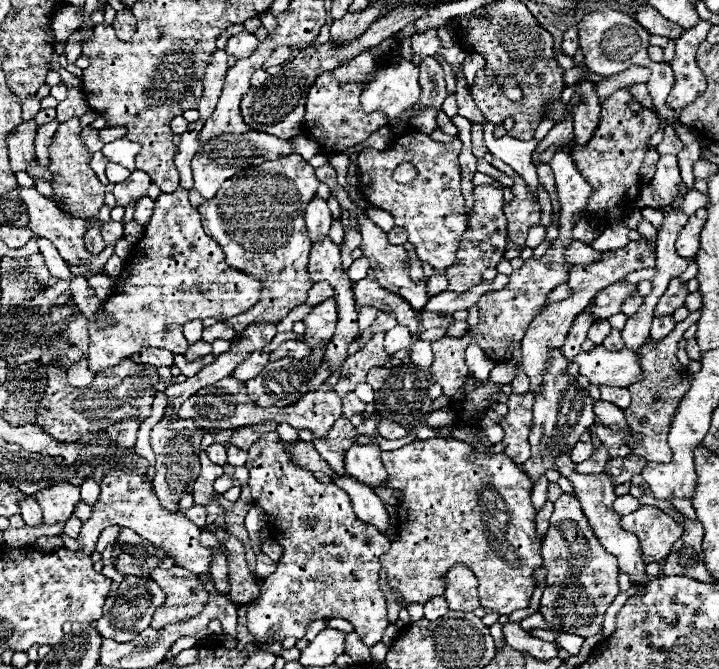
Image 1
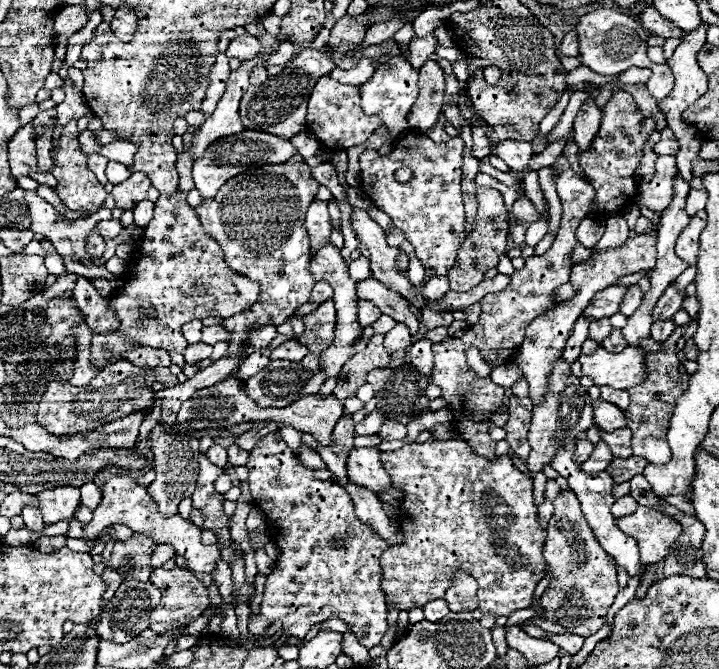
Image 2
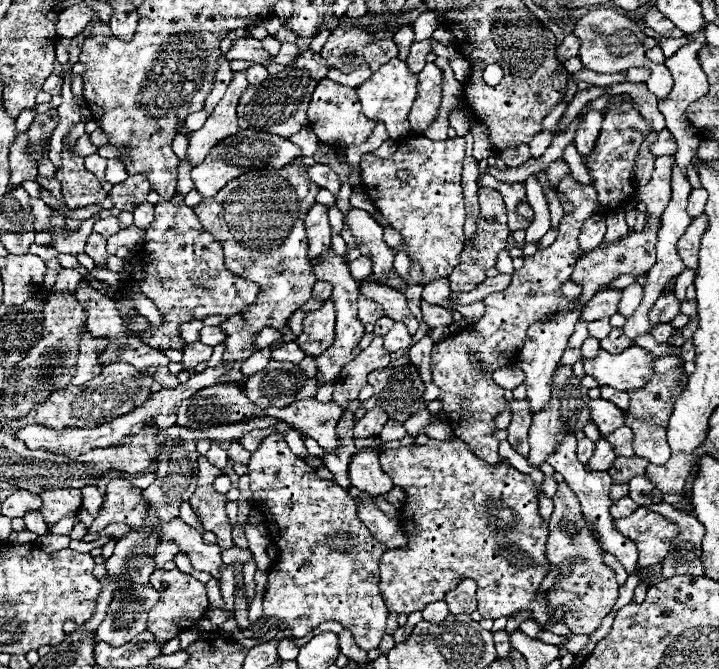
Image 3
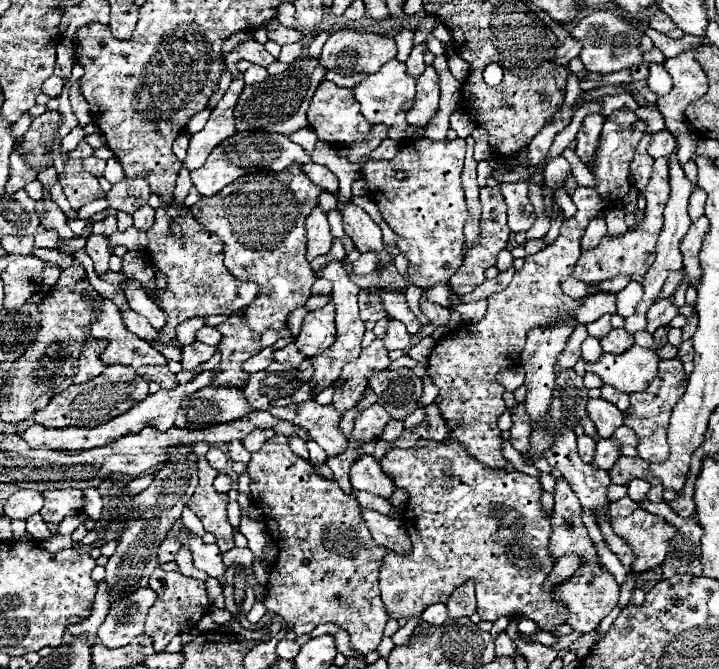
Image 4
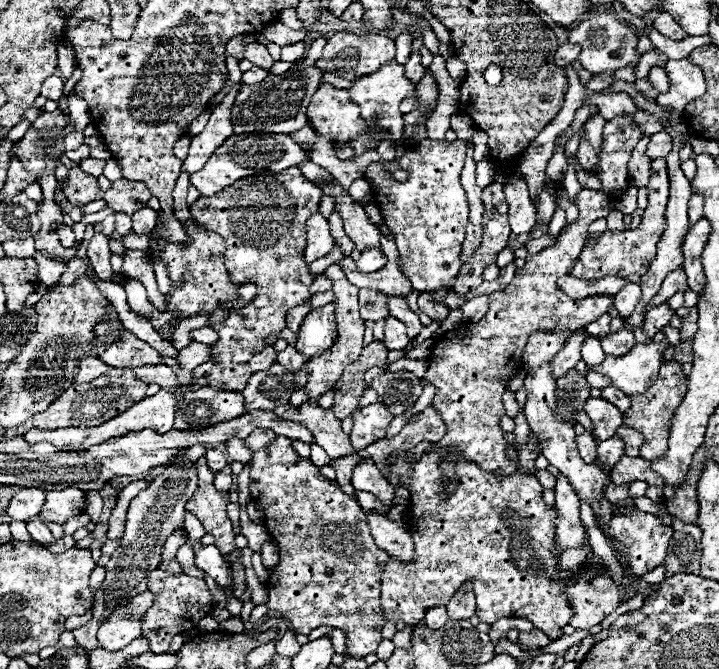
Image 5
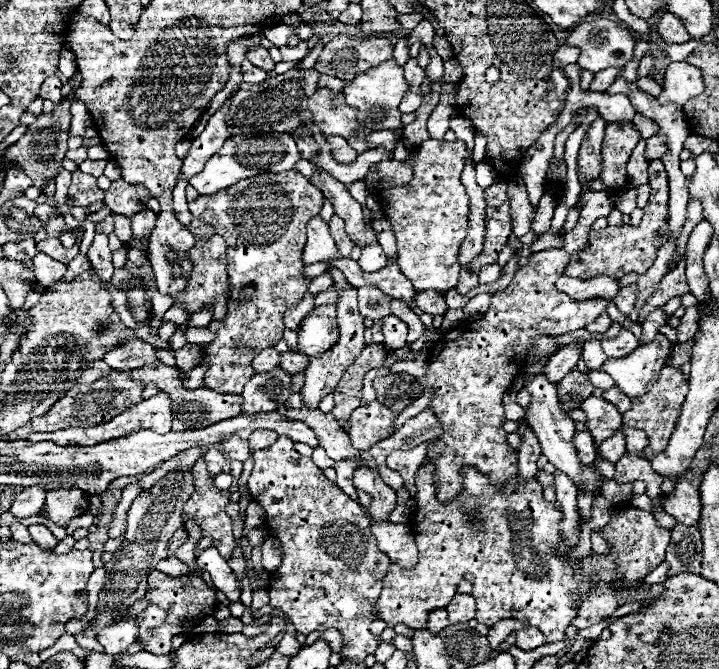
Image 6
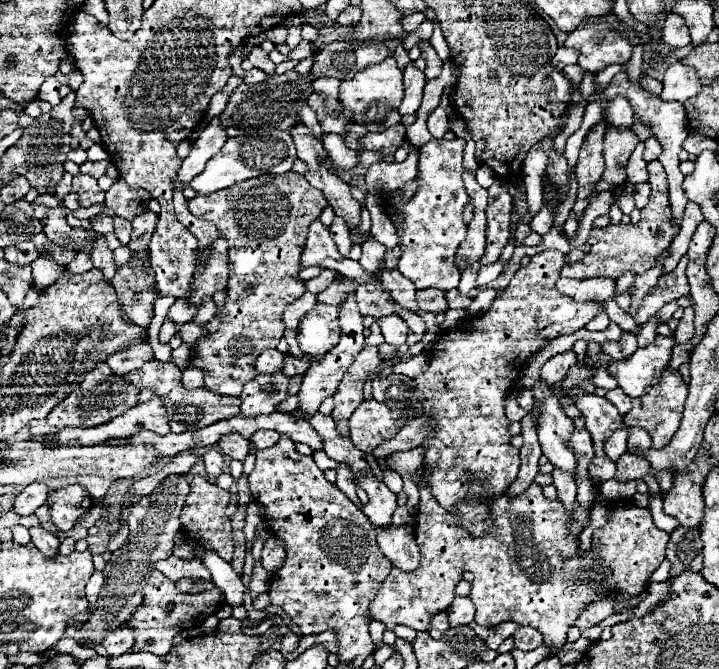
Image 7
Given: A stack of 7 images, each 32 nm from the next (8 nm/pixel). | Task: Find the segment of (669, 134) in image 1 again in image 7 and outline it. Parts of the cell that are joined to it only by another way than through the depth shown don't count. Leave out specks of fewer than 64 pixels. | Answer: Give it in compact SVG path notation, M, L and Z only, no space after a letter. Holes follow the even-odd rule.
M652 136L652 138L646 140L646 148L644 148L644 160L646 160L646 162L656 160L662 152L664 152L664 148L662 148L662 144L660 144L658 138Z

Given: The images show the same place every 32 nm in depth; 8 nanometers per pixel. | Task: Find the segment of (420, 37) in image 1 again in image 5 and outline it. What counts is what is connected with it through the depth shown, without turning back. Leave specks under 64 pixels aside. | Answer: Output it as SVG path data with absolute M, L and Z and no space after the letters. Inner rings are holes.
M420 50L412 52L412 54L410 54L410 58L408 58L408 62L406 62L404 66L406 66L408 78L410 78L414 84L418 84L418 80L420 80L420 78L424 76L424 72L426 72L426 68L422 66L422 56L420 56Z

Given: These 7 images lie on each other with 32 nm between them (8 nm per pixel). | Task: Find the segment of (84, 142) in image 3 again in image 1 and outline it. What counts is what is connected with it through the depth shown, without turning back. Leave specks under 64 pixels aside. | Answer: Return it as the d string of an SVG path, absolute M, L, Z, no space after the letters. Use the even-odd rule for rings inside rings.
M84 128L84 142L86 142L86 148L90 150L90 152L96 152L96 150L102 150L104 148L104 142L100 140L100 136L98 136L98 130L96 128Z

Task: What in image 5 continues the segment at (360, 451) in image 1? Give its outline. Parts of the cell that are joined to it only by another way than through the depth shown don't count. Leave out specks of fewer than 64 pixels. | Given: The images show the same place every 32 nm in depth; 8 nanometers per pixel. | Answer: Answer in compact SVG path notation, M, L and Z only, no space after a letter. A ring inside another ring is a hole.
M362 458L354 470L352 470L352 486L356 490L372 492L376 498L380 498L386 506L394 506L394 486L382 476L380 468L372 462L372 458Z

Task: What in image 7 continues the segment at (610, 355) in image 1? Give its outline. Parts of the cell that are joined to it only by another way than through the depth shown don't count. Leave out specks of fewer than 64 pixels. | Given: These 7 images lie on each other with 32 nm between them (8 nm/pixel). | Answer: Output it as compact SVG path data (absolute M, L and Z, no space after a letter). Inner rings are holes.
M658 334L648 348L638 348L626 360L612 360L606 368L630 398L642 396L660 380L660 372L668 368L672 344L676 344L672 338Z

